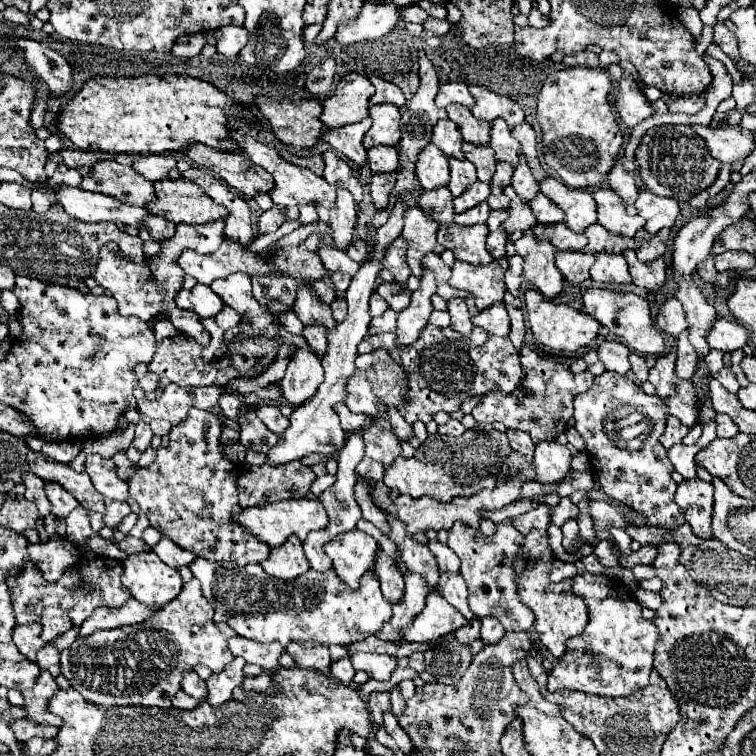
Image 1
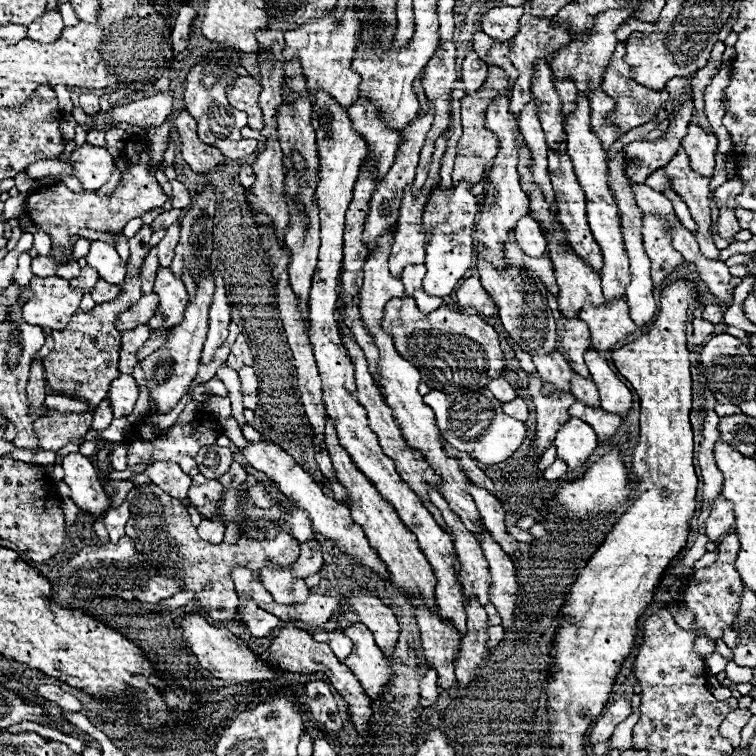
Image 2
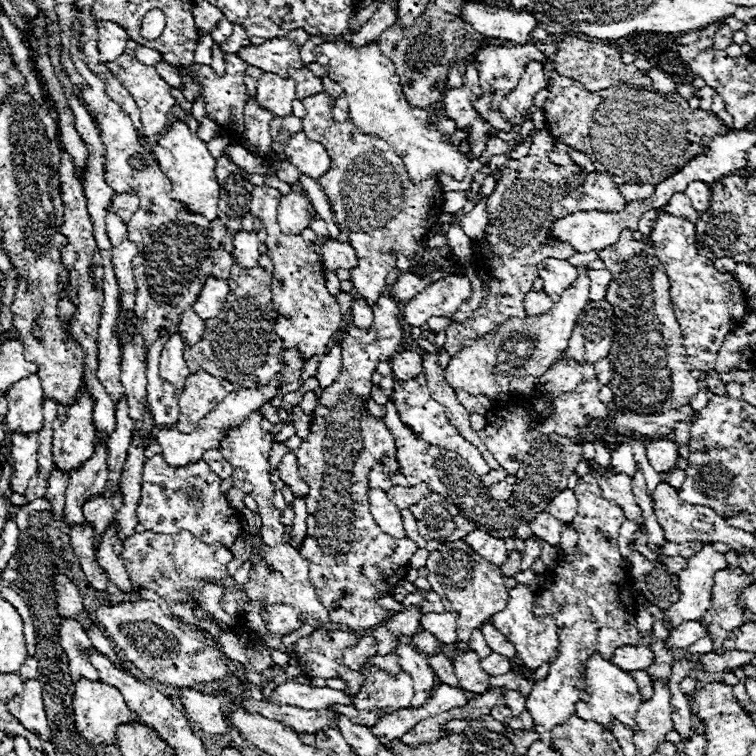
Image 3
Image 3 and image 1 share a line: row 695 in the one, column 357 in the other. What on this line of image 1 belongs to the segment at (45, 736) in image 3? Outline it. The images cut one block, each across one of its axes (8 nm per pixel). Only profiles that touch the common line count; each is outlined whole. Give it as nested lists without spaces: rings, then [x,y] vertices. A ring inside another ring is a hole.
[[[366,2],[354,24],[346,24],[336,32],[340,44],[356,44],[362,40],[376,40],[388,34],[400,20],[400,8],[396,4],[372,4]]]

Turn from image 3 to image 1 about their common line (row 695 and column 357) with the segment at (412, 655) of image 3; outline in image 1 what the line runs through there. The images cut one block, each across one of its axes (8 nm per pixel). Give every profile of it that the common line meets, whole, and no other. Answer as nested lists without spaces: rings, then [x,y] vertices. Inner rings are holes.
[[[340,404],[340,408],[336,408],[338,416],[340,416],[340,424],[342,424],[342,430],[344,432],[358,432],[366,426],[368,418],[364,414],[354,414],[348,410],[348,406]]]

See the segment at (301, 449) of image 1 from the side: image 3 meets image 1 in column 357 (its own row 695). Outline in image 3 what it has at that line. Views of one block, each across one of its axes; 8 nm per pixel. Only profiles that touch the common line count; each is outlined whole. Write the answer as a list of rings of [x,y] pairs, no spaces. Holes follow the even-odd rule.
[[[284,682],[276,688],[270,702],[278,704],[296,704],[304,710],[320,710],[332,704],[352,704],[354,696],[346,696],[342,690],[332,688],[314,688],[298,682]]]

